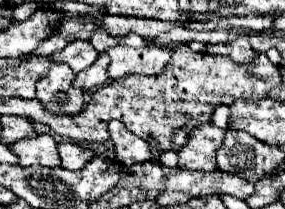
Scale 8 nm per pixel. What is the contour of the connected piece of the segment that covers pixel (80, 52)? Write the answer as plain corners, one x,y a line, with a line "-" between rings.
76,39
72,43
68,43
68,47
64,47
64,51
56,51
56,55
52,55
54,63
66,63
70,65
70,69
74,73
84,71
86,67
90,67
98,57
98,51
92,47
90,41
82,41

